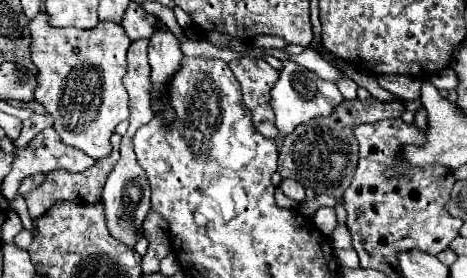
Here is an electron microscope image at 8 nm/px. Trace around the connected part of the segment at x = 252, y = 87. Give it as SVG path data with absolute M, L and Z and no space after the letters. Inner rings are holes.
M239 58L229 64L233 76L239 80L241 90L243 90L243 104L245 108L251 110L253 116L253 126L263 134L265 138L275 138L279 134L275 120L273 120L273 110L269 106L269 92L273 84L279 78L279 72L272 66L257 60L257 58Z

